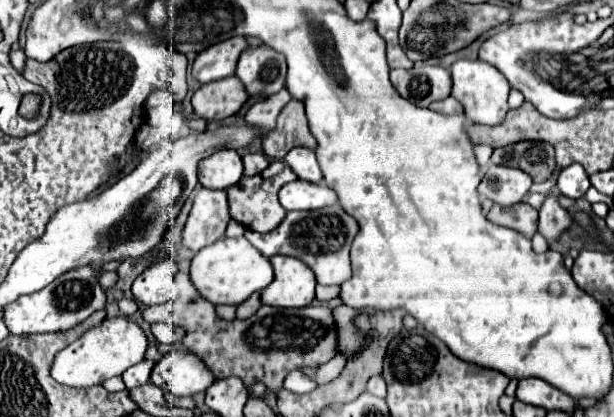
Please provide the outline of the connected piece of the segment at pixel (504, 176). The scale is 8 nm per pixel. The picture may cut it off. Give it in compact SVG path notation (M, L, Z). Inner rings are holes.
M491 165L479 185L479 195L491 199L497 205L511 207L523 201L531 185L533 185L531 177L521 169Z

